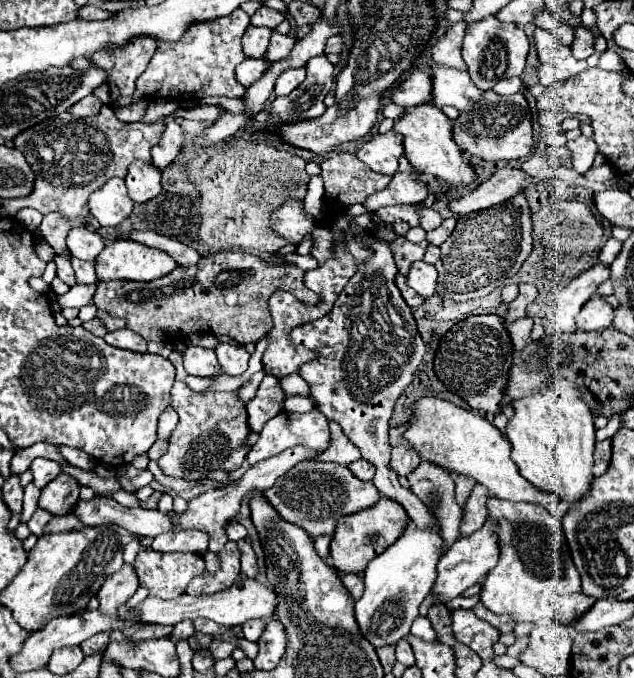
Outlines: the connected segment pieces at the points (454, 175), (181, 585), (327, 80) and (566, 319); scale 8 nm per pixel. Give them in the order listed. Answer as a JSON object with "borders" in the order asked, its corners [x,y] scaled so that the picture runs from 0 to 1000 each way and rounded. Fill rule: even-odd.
{"borders":[[[[675,150],[675,153],[666,153],[666,156],[653,156],[653,162],[640,162],[621,180],[618,192],[634,198],[637,230],[662,254],[681,257],[694,265],[703,265],[710,271],[729,271],[729,274],[738,274],[741,268],[751,265],[751,257],[748,257],[741,239],[729,230],[729,224],[722,221],[722,215],[713,204],[713,177],[685,153]]],[[[221,811],[211,826],[221,861],[249,882],[284,879],[297,858],[322,844],[322,826],[303,814]]],[[[514,80],[495,83],[486,94],[483,94],[483,118],[454,142],[438,142],[429,153],[429,168],[438,168],[448,180],[473,180],[483,174],[502,174],[514,156],[511,156],[511,142],[524,133],[527,124],[527,94],[517,91]]],[[[937,389],[931,398],[905,410],[893,425],[886,425],[874,442],[874,478],[883,490],[909,490],[909,463],[921,445],[940,431],[943,419],[962,410],[962,395]]]]}

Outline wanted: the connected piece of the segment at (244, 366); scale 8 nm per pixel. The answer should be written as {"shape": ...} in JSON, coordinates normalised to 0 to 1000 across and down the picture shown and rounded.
{"shape":[[[350,504],[350,507],[341,510],[341,525],[347,531],[350,546],[366,552],[366,555],[385,552],[391,546],[391,528],[394,528],[394,522],[388,519],[385,510]]]}

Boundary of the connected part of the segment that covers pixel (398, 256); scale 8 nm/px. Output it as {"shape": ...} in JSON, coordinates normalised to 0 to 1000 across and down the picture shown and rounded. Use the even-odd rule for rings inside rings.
{"shape":[[[628,348],[618,360],[615,360],[618,372],[621,372],[621,383],[628,389],[628,398],[634,404],[644,404],[647,398],[647,389],[656,386],[656,383],[666,383],[672,366],[675,366],[675,357],[659,357],[659,360],[650,360],[644,357],[637,348]]]}

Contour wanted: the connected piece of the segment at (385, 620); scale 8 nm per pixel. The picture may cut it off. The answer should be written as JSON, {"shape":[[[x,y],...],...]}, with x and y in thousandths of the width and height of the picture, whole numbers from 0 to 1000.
{"shape":[[[678,737],[672,743],[675,755],[685,761],[681,779],[659,779],[653,770],[644,770],[631,794],[599,820],[593,820],[574,841],[577,867],[571,882],[562,888],[562,914],[574,941],[590,956],[625,950],[631,941],[644,938],[653,912],[659,909],[659,897],[688,855],[688,832],[700,817],[700,796],[694,788],[688,746],[691,737]]]}

